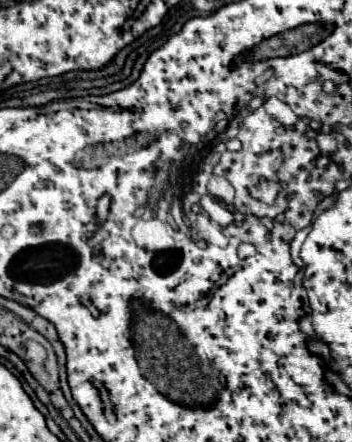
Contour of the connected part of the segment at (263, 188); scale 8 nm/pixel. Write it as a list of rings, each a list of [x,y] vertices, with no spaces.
[[[261,179],[259,185],[249,188],[251,195],[268,205],[273,205],[279,190],[283,189],[283,184],[274,181]]]

